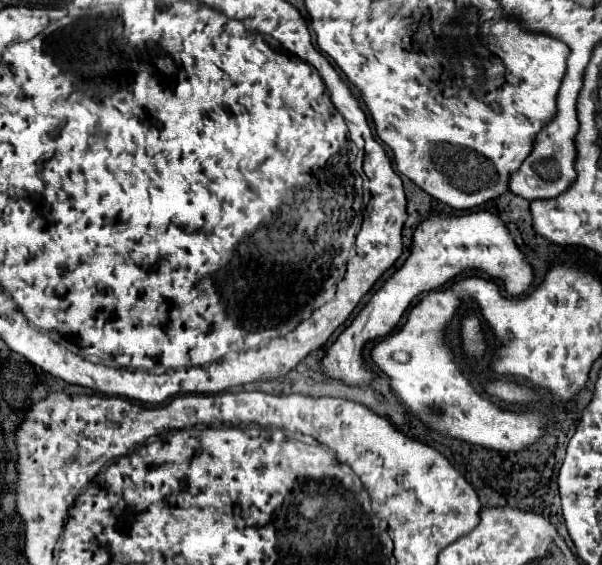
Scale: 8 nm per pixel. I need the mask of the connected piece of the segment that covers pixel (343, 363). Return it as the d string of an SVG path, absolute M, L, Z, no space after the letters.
M472 212L450 220L432 216L422 222L414 232L412 252L404 266L392 278L386 280L386 284L372 296L372 300L356 316L356 320L328 348L322 360L324 372L332 378L344 380L346 384L370 382L374 374L362 362L364 344L374 338L384 338L398 324L404 310L418 294L440 288L450 278L472 268L484 270L492 278L502 278L510 296L520 296L532 284L532 268L526 264L522 252L516 248L510 232L498 216L490 212Z

